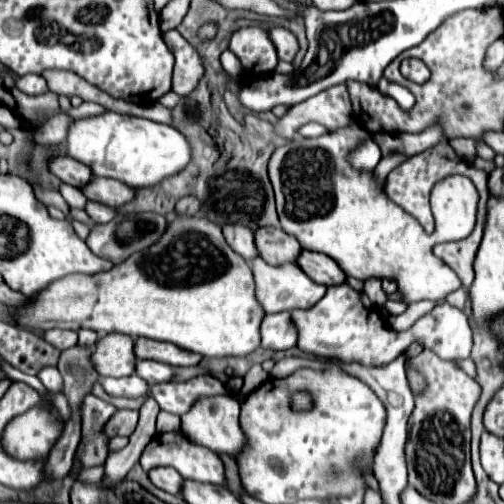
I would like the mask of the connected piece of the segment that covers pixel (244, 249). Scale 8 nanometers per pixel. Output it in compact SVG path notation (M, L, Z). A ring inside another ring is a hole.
M237 224L223 226L223 236L225 236L227 244L229 244L237 254L241 254L247 262L251 262L253 258L257 258L255 238L253 238L253 232L247 230L247 226L237 226Z

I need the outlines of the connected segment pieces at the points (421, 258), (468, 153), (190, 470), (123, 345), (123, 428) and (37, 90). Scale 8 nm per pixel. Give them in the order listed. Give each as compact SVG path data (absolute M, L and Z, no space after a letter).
M351 122L351 126L323 134L319 138L309 140L297 136L289 144L273 152L269 160L269 178L275 188L281 228L287 234L295 236L303 250L321 252L333 258L347 276L353 276L363 282L369 278L393 280L405 304L419 300L445 300L447 294L461 288L461 280L443 260L435 258L433 254L433 246L437 244L435 238L423 232L423 228L415 218L411 218L403 208L391 202L387 194L383 194L383 186L377 184L373 172L359 174L359 170L351 170L347 154L355 150L355 146L363 140L367 140L367 130L363 130L363 126L359 126L357 122Z
M453 138L451 146L467 162L471 162L477 156L477 152L475 152L475 140L471 140L471 138L467 138L467 140L465 138Z
M181 430L157 434L143 450L141 466L145 472L149 472L155 466L173 466L183 478L189 478L189 480L209 482L209 484L223 484L225 482L225 470L223 470L223 462L219 460L219 456L215 452L207 450L205 446L195 446L195 442L191 442Z
M125 334L101 336L95 344L95 354L91 354L91 362L95 362L95 370L105 378L131 376L137 362L133 354L133 338Z
M117 410L113 416L111 416L111 422L107 422L107 426L103 426L105 434L107 436L131 436L135 426L137 426L137 418L139 418L139 412L137 410Z
M27 74L27 76L15 76L15 84L19 86L19 90L23 90L25 94L45 94L47 92L47 82L43 76L39 74Z

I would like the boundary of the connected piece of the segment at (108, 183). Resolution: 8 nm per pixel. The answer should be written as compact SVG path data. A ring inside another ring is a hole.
M97 176L93 178L93 182L83 186L81 190L89 200L101 202L111 208L117 208L117 206L133 200L133 196L135 196L135 190L125 186L123 182L111 180L111 178L97 178Z

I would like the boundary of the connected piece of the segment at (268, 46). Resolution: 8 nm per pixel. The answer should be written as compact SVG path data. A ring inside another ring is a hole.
M259 26L241 28L233 34L229 50L241 60L243 76L247 74L271 74L277 66L277 52L267 36L267 30Z

